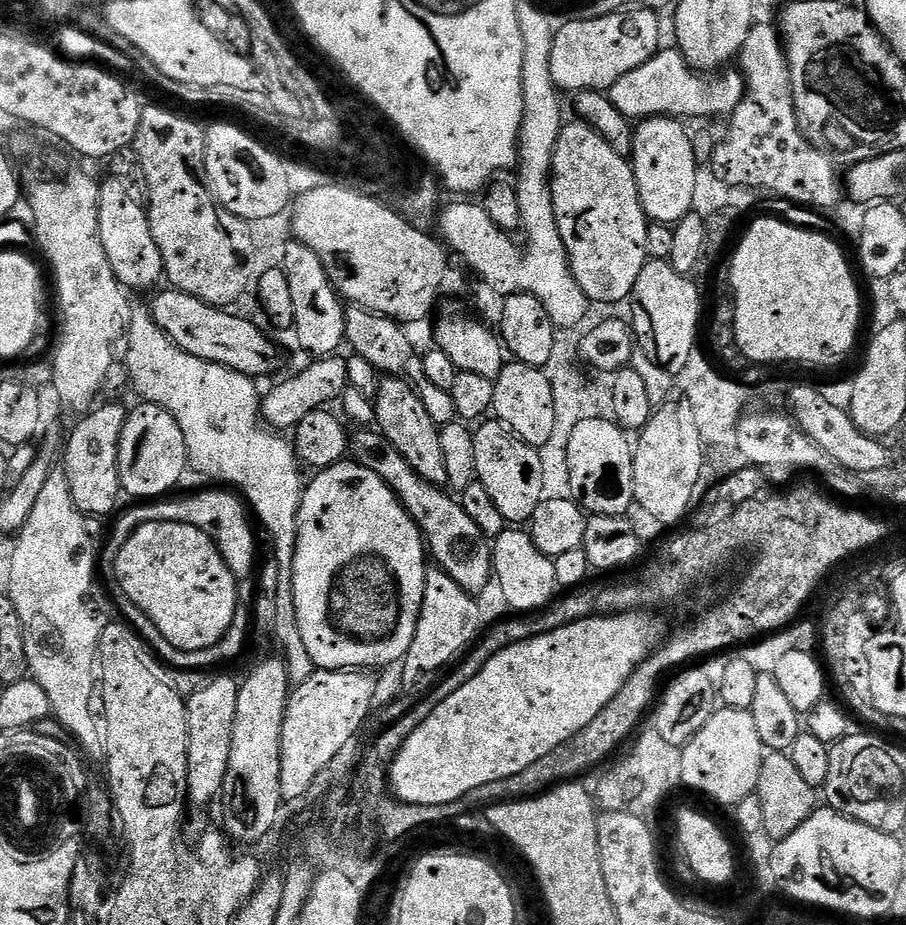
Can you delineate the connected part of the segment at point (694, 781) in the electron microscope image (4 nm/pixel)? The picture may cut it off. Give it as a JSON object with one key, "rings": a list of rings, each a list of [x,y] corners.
{"rings":[[[717,707],[706,726],[683,747],[681,785],[720,804],[734,806],[755,793],[765,755],[766,749],[762,738],[758,738],[751,711]]]}

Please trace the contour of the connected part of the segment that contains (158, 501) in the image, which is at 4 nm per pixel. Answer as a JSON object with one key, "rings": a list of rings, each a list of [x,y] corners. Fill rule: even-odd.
{"rings":[[[224,491],[228,492],[196,492],[193,496],[180,496],[177,500],[156,498],[151,502],[133,503],[133,508],[126,509],[124,513],[121,511],[111,521],[113,522],[112,533],[108,536],[108,545],[102,548],[103,563],[105,560],[108,566],[115,565],[118,550],[122,550],[126,538],[130,538],[130,534],[146,522],[182,522],[186,526],[198,526],[198,530],[202,530],[202,534],[206,534],[218,546],[226,566],[230,566],[230,574],[234,574],[240,593],[232,625],[228,627],[226,634],[218,643],[206,650],[187,652],[170,646],[170,642],[162,638],[158,626],[154,626],[154,622],[150,622],[150,618],[146,618],[146,614],[142,614],[142,610],[138,610],[138,606],[134,606],[134,602],[130,602],[130,598],[126,598],[124,592],[113,591],[112,600],[116,603],[117,610],[124,615],[121,616],[123,623],[134,629],[140,635],[140,639],[165,665],[166,663],[173,664],[174,667],[185,668],[188,672],[200,672],[203,668],[212,668],[215,664],[228,664],[231,660],[238,659],[248,644],[248,627],[252,624],[251,604],[256,596],[256,584],[248,579],[256,572],[256,536],[252,533],[253,521],[250,519],[250,512],[245,501],[235,491]],[[248,516],[250,521],[248,521]]]}

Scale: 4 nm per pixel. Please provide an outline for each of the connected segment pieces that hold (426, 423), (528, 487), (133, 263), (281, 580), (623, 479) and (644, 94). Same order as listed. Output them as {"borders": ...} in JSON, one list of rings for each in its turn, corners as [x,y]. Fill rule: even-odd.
{"borders":[[[[388,376],[379,381],[376,391],[376,423],[375,427],[406,458],[410,467],[422,479],[439,486],[447,485],[446,466],[442,462],[442,442],[440,441],[440,428],[426,414],[426,406],[422,406],[419,391],[412,388],[404,380],[396,376]]],[[[495,418],[485,419],[473,431],[472,441],[476,479],[482,486],[486,486],[490,499],[494,501],[494,506],[498,506],[502,518],[512,526],[520,526],[531,520],[534,510],[538,510],[540,501],[543,500],[543,464],[539,460],[537,449],[522,442]]],[[[111,175],[105,179],[99,181],[98,238],[102,242],[106,262],[110,262],[114,278],[129,293],[151,293],[157,287],[155,284],[165,279],[165,274],[162,254],[150,234],[148,209],[141,201],[140,204],[136,201],[135,194],[128,189],[127,179]]],[[[133,307],[128,323],[126,347],[122,364],[128,367],[132,388],[145,404],[162,406],[178,422],[182,438],[186,438],[188,459],[212,480],[225,480],[225,485],[238,490],[250,505],[255,519],[264,523],[276,547],[276,593],[272,596],[272,636],[276,639],[279,655],[288,671],[288,683],[295,686],[306,682],[314,670],[310,650],[302,642],[298,630],[298,610],[294,606],[292,563],[296,549],[296,519],[300,509],[302,480],[301,465],[291,443],[283,440],[279,431],[262,423],[261,393],[256,393],[257,381],[238,374],[221,364],[211,364],[194,358],[179,348],[154,322],[147,307]]],[[[586,420],[575,426],[566,447],[571,499],[593,516],[623,516],[633,501],[633,445],[623,428],[612,420]]],[[[669,46],[651,56],[646,62],[642,62],[634,70],[622,74],[607,89],[608,101],[623,114],[629,121],[639,122],[650,116],[670,116],[673,118],[685,118],[696,120],[699,116],[727,117],[738,106],[738,102],[744,97],[744,77],[739,71],[721,74],[701,74],[694,68],[688,67],[684,61],[684,55],[675,47]]]]}

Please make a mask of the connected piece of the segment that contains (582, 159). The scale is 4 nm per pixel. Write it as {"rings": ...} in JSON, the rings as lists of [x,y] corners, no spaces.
{"rings":[[[575,122],[576,124],[565,123],[560,129],[554,152],[552,154],[552,175],[550,183],[552,186],[552,202],[554,204],[554,218],[556,219],[556,229],[562,238],[562,242],[566,246],[566,254],[568,255],[568,265],[572,267],[574,278],[578,282],[578,286],[582,286],[582,290],[589,298],[589,301],[598,303],[614,303],[623,305],[629,299],[634,290],[634,282],[638,282],[638,274],[642,274],[645,264],[649,258],[646,254],[646,230],[650,223],[647,216],[644,215],[644,207],[640,201],[638,194],[638,186],[634,178],[634,170],[631,163],[625,157],[619,156],[618,153],[610,146],[610,142],[606,142],[606,138],[602,138],[593,128],[583,122]]]}

